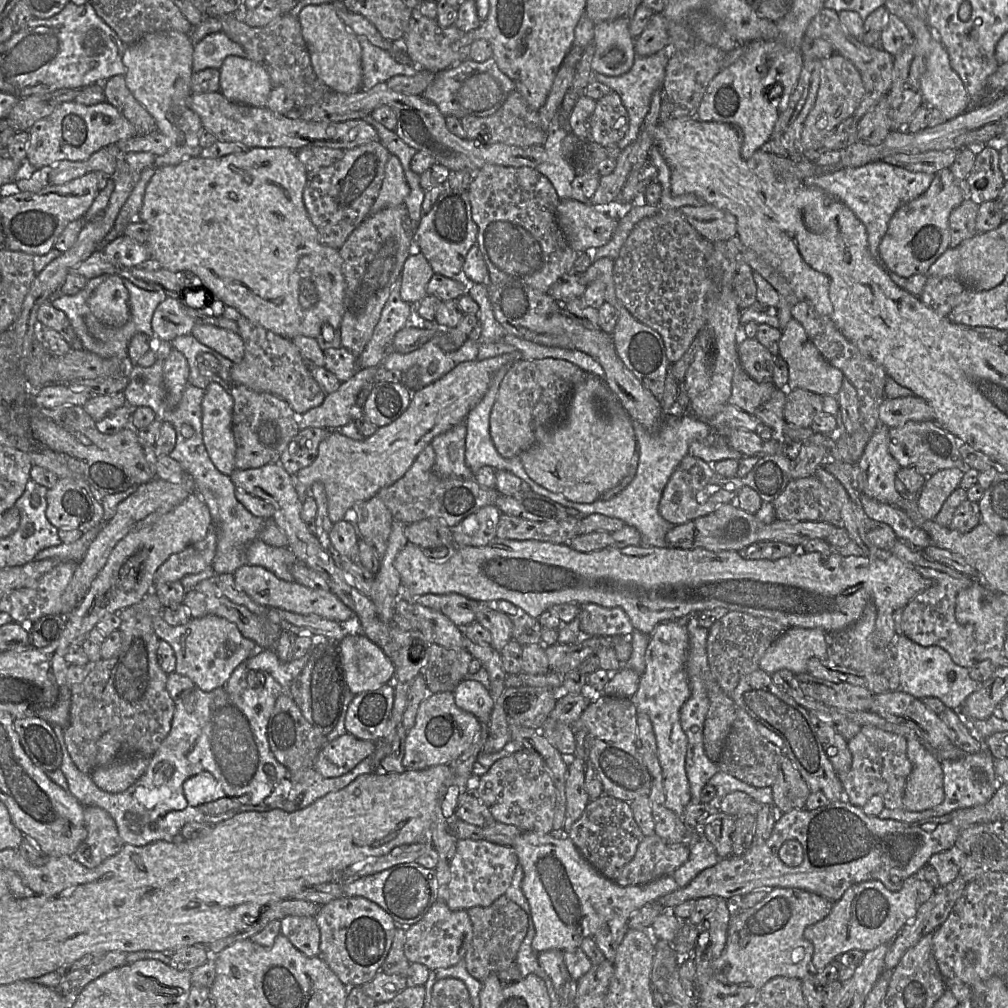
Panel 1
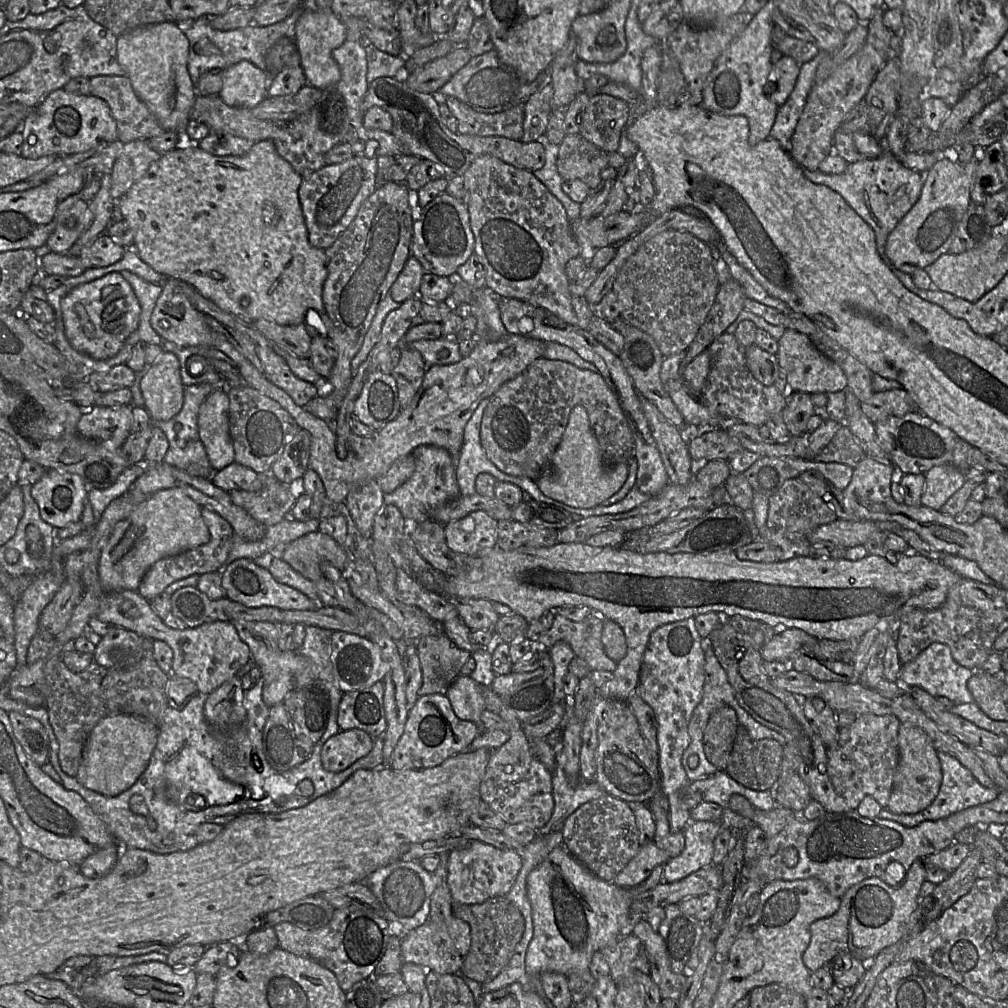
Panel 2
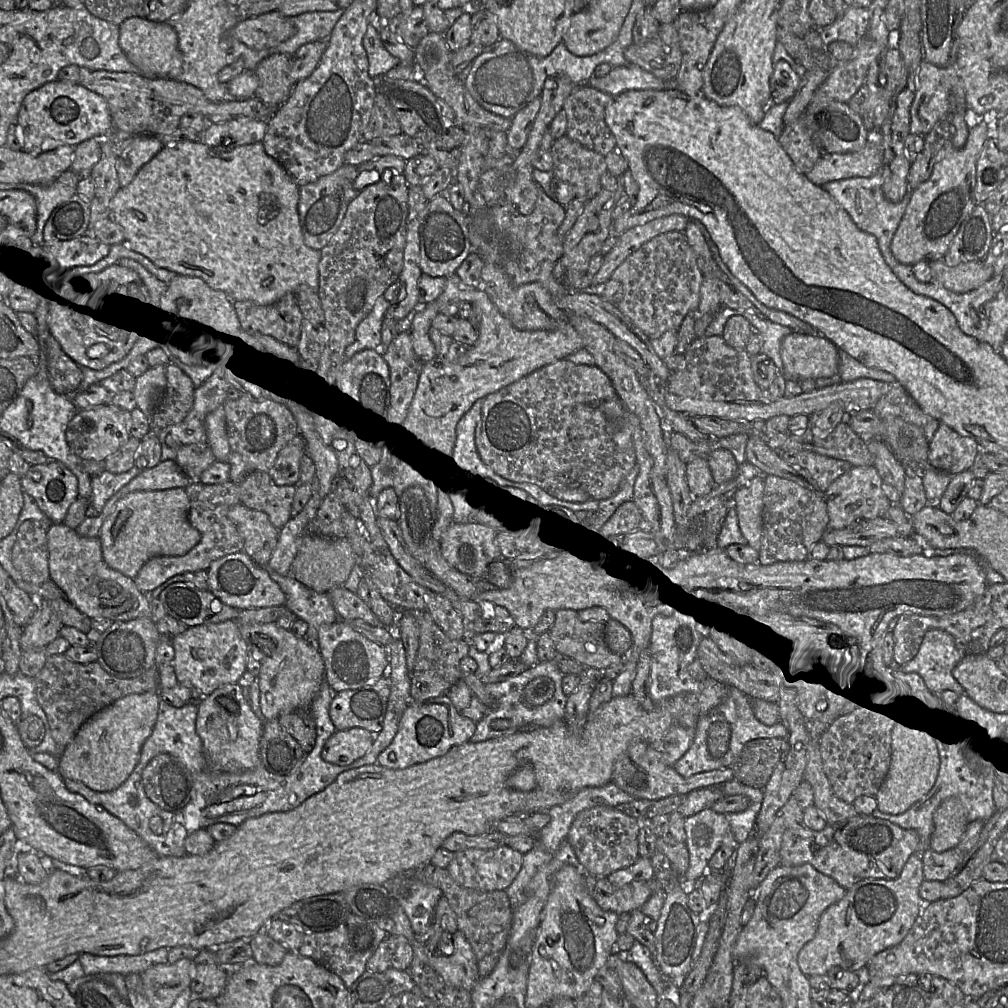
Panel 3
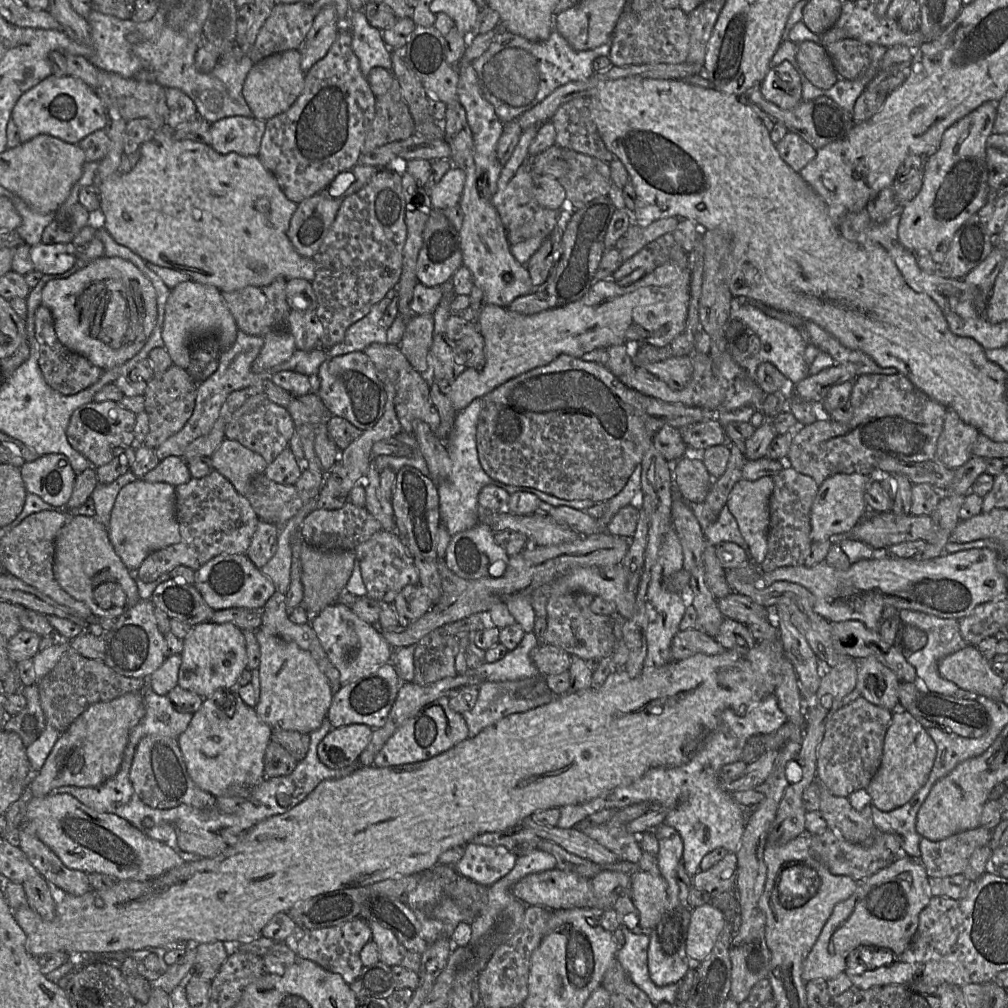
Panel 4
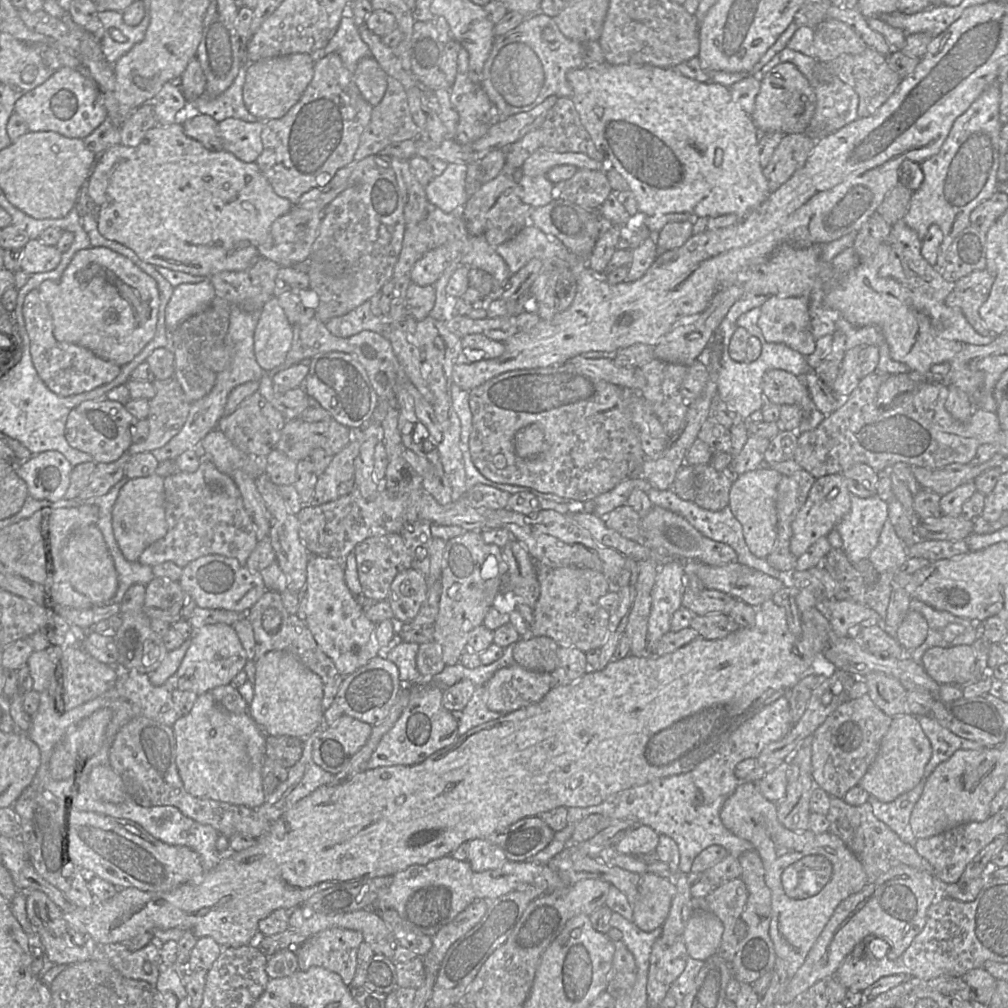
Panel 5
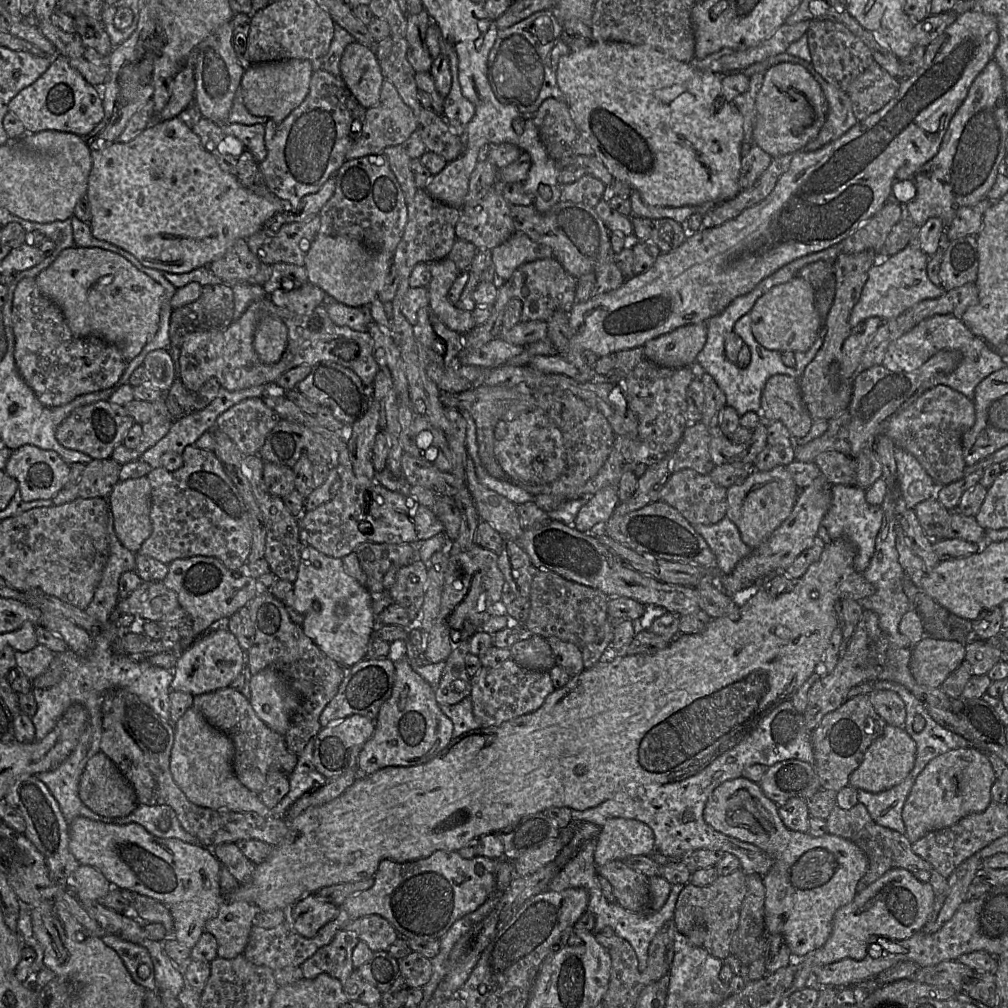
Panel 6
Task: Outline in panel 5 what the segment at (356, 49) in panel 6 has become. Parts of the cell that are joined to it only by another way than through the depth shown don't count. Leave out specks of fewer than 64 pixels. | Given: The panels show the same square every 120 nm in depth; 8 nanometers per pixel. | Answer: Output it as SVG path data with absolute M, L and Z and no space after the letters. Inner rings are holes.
M372 56L360 59L352 75L363 98L376 106L387 89L387 74L378 62Z

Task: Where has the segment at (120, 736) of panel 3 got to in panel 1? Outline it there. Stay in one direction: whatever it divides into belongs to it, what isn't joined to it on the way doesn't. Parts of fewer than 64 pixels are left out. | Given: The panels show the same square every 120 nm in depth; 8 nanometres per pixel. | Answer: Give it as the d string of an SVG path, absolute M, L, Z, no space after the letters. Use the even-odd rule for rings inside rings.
M133 757L121 762L95 768L91 775L93 782L108 793L121 793L133 785L146 771L150 758Z

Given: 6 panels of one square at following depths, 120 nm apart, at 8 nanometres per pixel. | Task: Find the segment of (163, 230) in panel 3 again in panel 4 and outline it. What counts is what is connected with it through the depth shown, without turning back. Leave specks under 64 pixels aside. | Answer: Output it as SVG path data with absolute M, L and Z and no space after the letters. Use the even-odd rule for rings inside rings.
M167 129L154 131L149 138L140 145L139 152L140 152L140 158L137 164L134 166L134 168L125 174L121 173L115 173L112 176L110 176L105 181L99 183L96 187L96 192L98 194L99 198L99 212L100 212L100 218L103 223L103 227L106 229L106 231L110 234L110 236L120 245L127 247L130 249L133 253L137 254L141 259L143 259L145 262L151 262L152 264L155 264L160 267L172 269L175 271L182 272L190 277L190 280L201 283L201 284L208 284L217 287L221 292L233 292L240 289L243 289L247 286L267 286L271 284L276 278L278 277L284 277L286 279L293 279L293 278L301 278L308 281L313 281L315 277L315 262L313 258L309 257L303 257L301 256L294 248L293 244L291 243L290 239L287 236L287 231L290 225L291 217L293 216L294 212L297 209L298 204L295 202L289 200L286 195L281 190L276 178L273 176L272 173L270 173L260 162L258 156L242 156L235 152L231 152L225 155L219 154L216 152L211 146L194 142L191 140L177 140L172 136L172 131L169 131Z

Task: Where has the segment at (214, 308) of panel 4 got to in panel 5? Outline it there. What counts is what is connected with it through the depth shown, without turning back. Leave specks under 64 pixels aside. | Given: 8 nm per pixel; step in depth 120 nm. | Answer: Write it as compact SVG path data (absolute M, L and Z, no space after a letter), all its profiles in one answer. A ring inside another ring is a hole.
M210 279L191 284L180 284L174 288L165 311L165 325L168 332L169 346L172 351L172 333L186 318L206 308L216 297Z

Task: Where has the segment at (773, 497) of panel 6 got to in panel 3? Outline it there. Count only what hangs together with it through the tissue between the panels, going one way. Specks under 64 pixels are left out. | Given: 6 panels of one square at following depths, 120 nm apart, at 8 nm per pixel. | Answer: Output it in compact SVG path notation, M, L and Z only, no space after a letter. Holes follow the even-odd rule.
M764 476L753 478L739 488L732 506L737 512L738 524L749 546L760 552L763 532Z

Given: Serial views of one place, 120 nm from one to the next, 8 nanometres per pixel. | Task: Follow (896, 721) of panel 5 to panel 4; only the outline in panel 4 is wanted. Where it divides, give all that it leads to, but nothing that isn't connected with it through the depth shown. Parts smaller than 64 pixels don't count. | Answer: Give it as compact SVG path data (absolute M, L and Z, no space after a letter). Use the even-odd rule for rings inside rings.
M905 709L894 710L884 739L881 765L865 789L872 805L882 812L889 812L909 802L926 784L936 752L935 742L917 720Z

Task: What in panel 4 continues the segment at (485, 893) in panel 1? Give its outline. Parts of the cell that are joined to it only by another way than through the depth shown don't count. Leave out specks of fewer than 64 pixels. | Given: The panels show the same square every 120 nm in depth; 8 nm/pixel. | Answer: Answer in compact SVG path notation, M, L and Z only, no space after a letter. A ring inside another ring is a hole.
M469 842L455 869L460 875L488 888L513 869L517 858L503 846Z

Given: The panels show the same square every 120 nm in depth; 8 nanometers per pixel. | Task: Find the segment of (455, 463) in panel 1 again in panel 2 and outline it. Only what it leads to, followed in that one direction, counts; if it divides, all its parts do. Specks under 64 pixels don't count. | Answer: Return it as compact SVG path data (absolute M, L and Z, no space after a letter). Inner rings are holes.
M421 445L412 450L415 460L412 476L390 494L385 494L385 504L395 505L410 524L420 524L432 518L432 514L460 495L456 477L456 465L450 453L432 445Z

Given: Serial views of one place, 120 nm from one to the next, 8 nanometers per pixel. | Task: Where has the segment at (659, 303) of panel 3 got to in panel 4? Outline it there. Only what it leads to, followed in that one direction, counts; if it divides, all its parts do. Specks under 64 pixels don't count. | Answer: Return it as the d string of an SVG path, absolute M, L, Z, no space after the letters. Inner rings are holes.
M671 233L658 237L623 262L610 279L621 280L636 269L642 269L647 274L665 263L689 268L688 253L676 242Z

